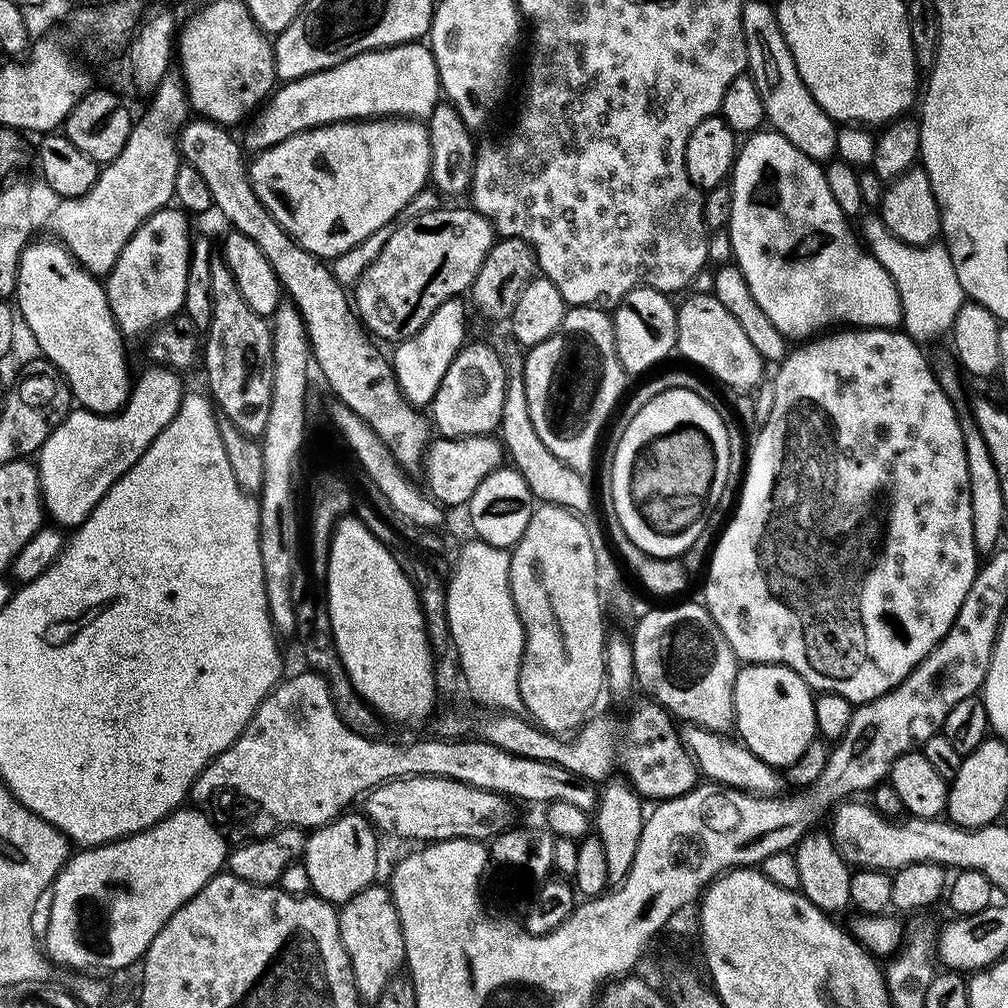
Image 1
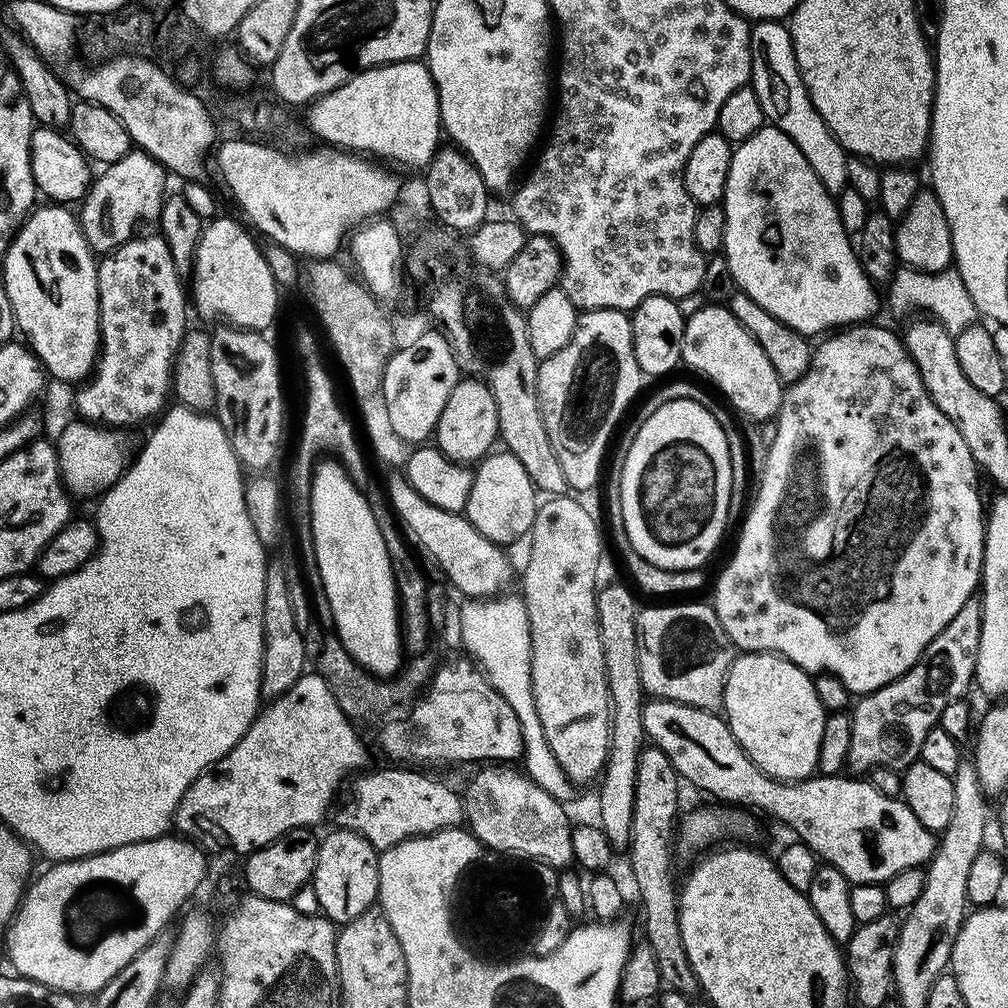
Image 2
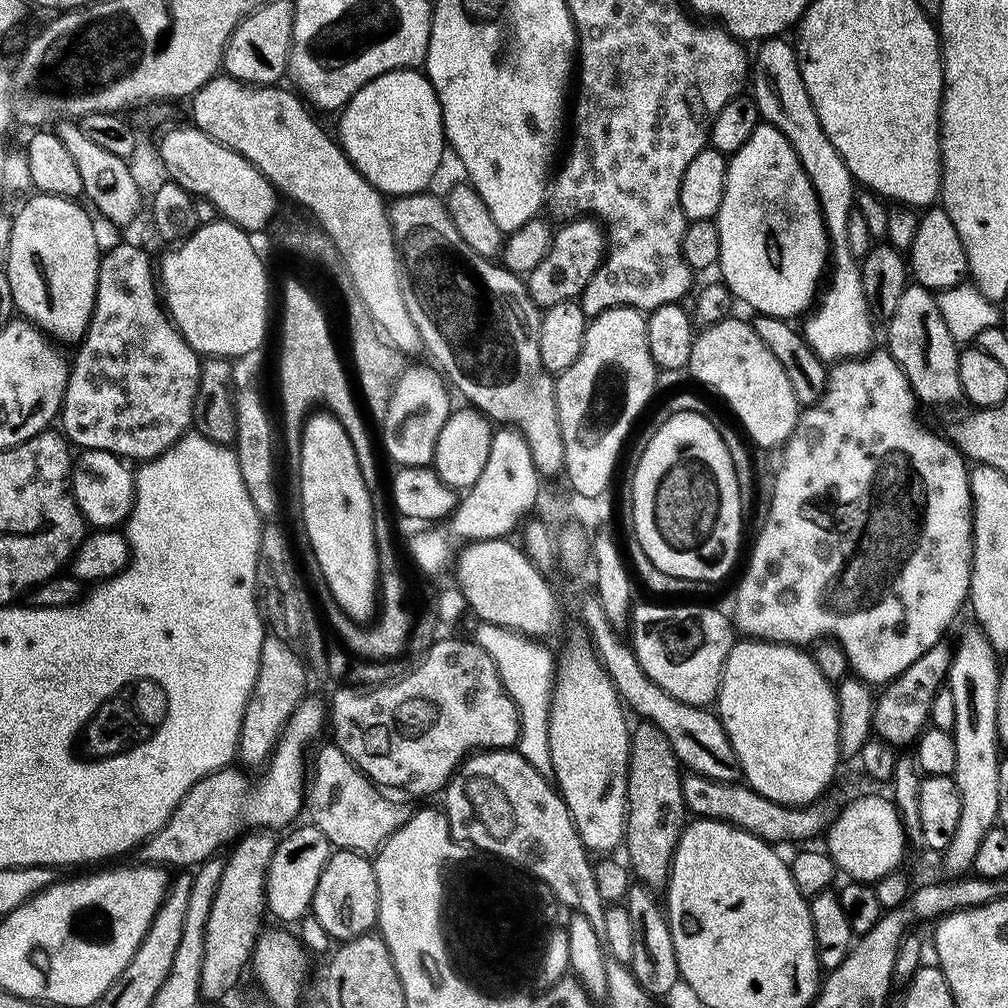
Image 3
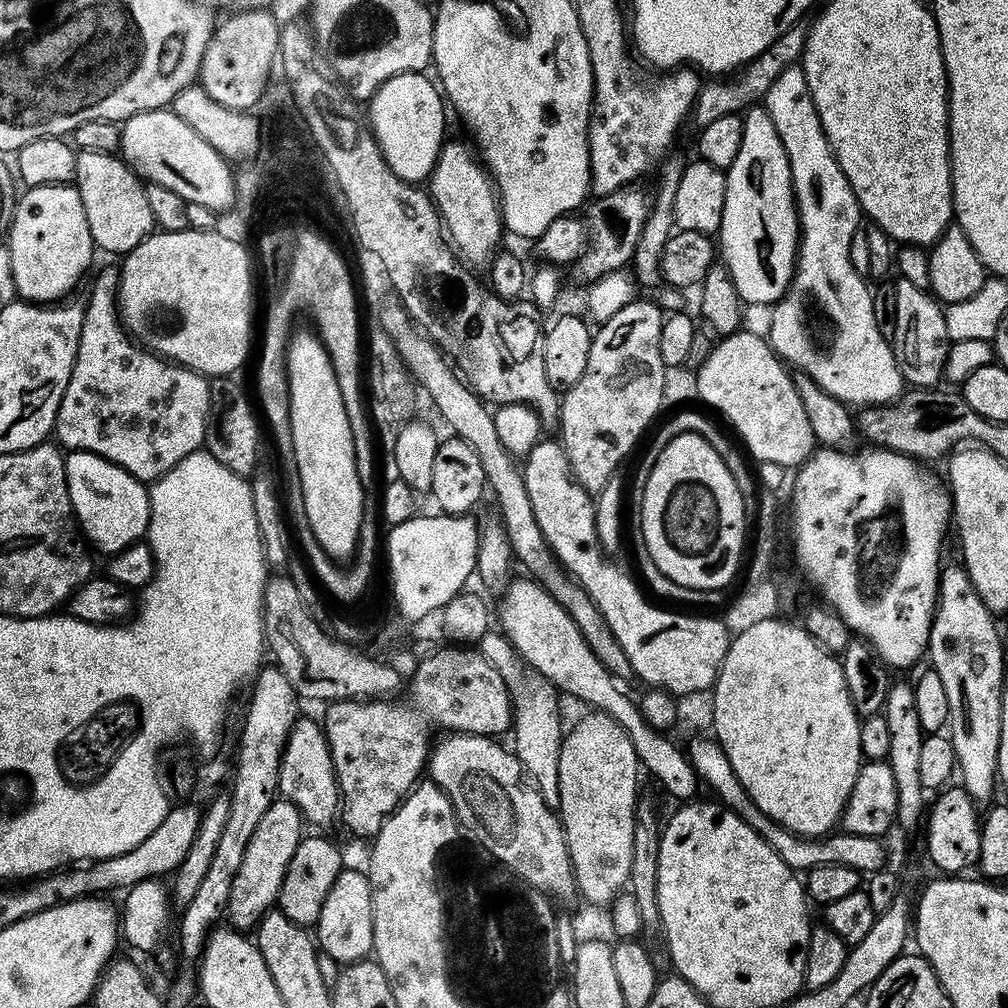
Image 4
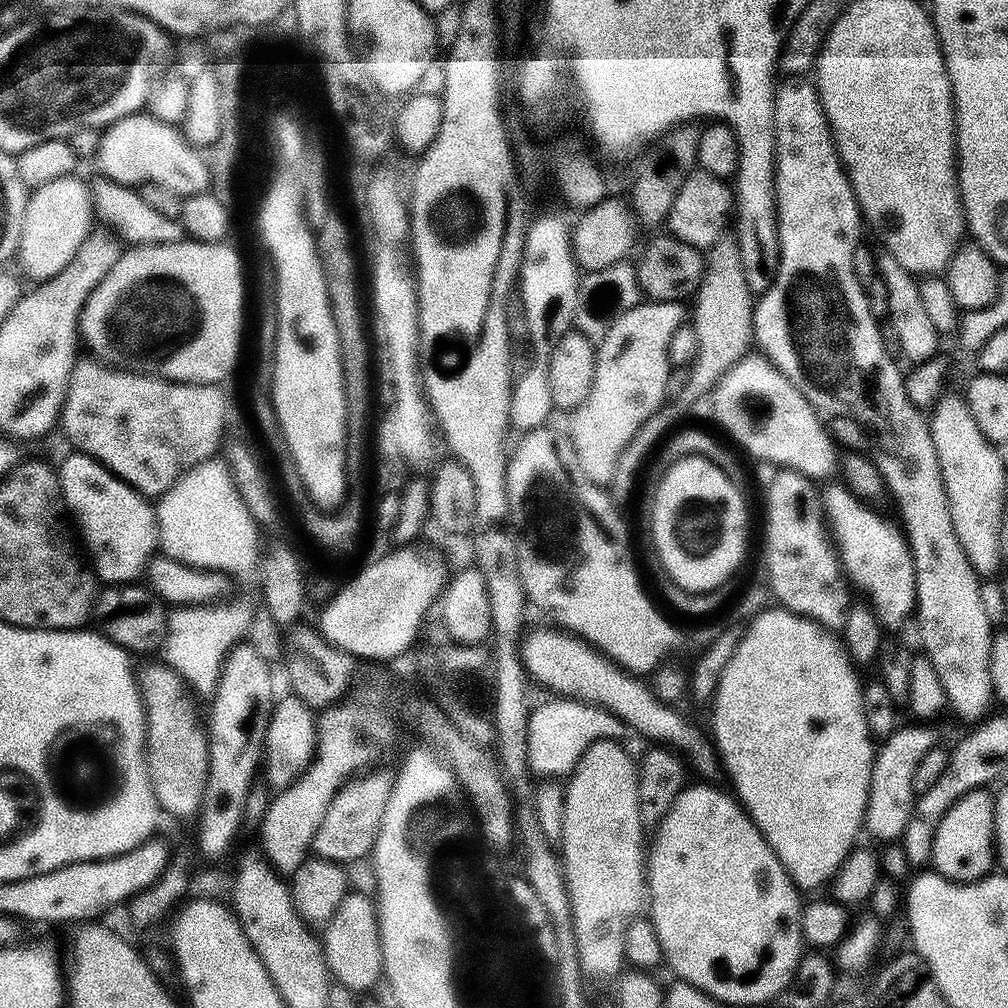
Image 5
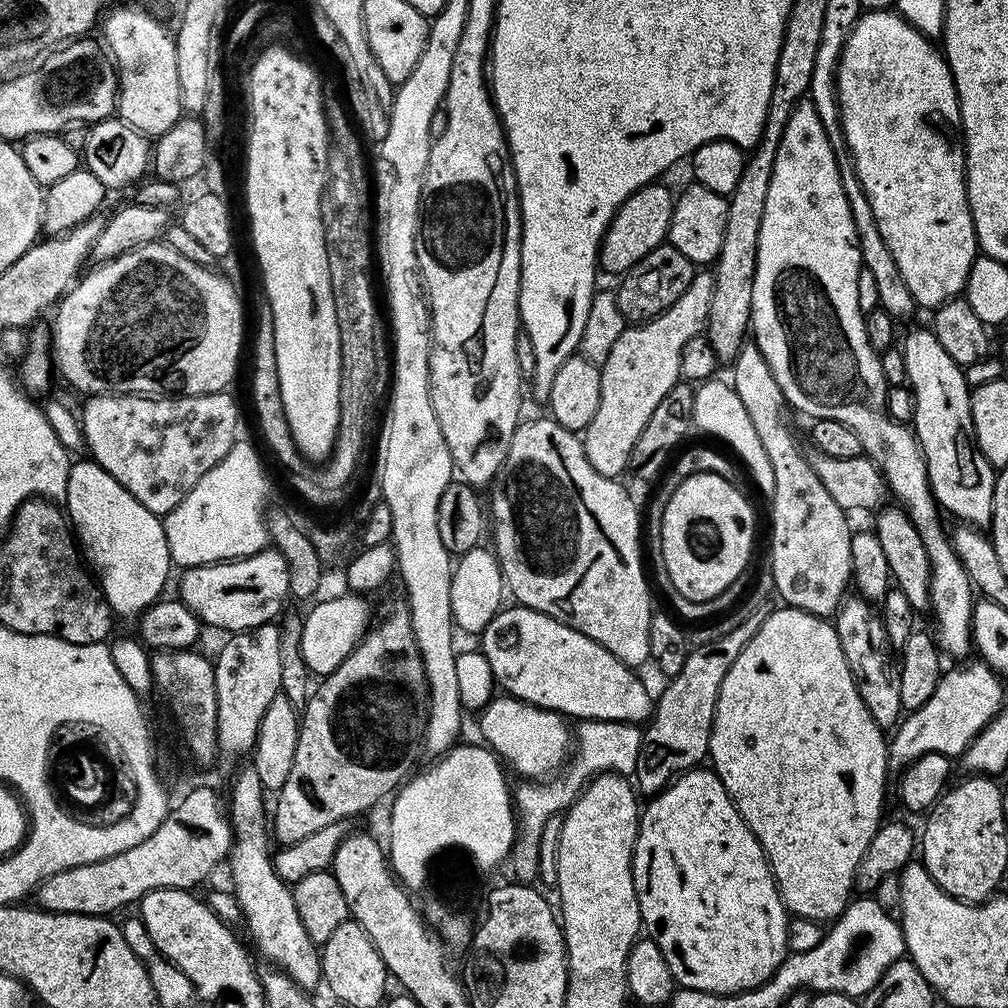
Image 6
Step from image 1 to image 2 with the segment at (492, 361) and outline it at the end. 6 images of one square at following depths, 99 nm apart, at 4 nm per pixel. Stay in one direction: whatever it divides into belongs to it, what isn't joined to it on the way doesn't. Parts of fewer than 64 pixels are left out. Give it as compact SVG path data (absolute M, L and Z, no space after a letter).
M462 378L454 386L454 394L446 402L446 410L442 410L442 418L438 418L434 433L435 447L448 460L465 466L475 465L493 451L500 434L498 426L498 406L494 402L494 394L484 385L484 381L475 378Z

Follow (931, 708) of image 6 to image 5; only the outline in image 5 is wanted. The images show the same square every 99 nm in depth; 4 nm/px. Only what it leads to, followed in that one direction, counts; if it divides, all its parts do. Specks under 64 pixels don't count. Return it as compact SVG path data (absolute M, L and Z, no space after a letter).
M920 722L913 725L913 728L897 727L895 732L879 741L872 757L872 777L864 811L863 831L869 832L876 840L896 842L903 837L906 830L906 806L911 805L914 799L914 770L918 770L918 762L922 762L924 755L938 744L932 726L925 726Z

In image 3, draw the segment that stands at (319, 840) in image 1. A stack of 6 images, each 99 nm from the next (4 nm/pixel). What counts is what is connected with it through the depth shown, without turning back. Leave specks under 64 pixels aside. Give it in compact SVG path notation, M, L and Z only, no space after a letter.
M333 851L332 857L326 862L326 870L322 870L322 878L318 878L318 890L314 890L311 915L316 916L316 924L328 936L333 936L336 942L353 940L359 936L371 933L377 927L378 921L378 882L373 861L361 852Z

